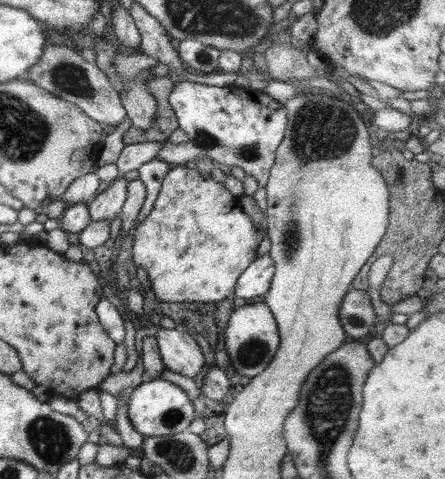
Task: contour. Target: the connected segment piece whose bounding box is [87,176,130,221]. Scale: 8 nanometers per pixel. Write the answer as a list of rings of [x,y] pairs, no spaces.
[[[124,176],[118,177],[108,189],[97,193],[93,201],[87,205],[92,221],[112,220],[119,216],[126,200],[126,186],[129,182]]]

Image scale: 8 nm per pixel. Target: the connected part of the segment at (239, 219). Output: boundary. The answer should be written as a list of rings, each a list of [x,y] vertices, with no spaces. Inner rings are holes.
[[[186,165],[172,168],[166,173],[165,179],[161,184],[159,195],[154,203],[153,209],[148,216],[137,225],[134,235],[134,244],[132,247],[133,262],[137,267],[142,267],[146,270],[151,282],[151,288],[161,301],[164,302],[220,302],[227,296],[235,294],[234,289],[237,284],[237,278],[248,268],[248,265],[257,257],[256,251],[258,244],[264,236],[264,230],[261,226],[256,226],[253,220],[242,210],[239,205],[238,198],[234,198],[233,193],[228,192],[228,189],[223,183],[214,181],[212,178],[203,178],[198,169],[189,169]]]

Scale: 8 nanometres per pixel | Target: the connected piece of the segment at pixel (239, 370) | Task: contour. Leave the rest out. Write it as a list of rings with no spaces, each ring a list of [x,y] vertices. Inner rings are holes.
[[[263,302],[235,307],[228,320],[228,326],[222,332],[222,341],[230,357],[231,373],[252,378],[263,372],[276,355],[280,336],[274,315]]]

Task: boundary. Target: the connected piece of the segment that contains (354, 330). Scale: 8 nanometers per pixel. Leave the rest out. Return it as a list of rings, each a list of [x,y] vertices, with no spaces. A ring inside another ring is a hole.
[[[350,288],[342,301],[338,318],[349,340],[358,340],[373,332],[376,315],[368,291]]]

